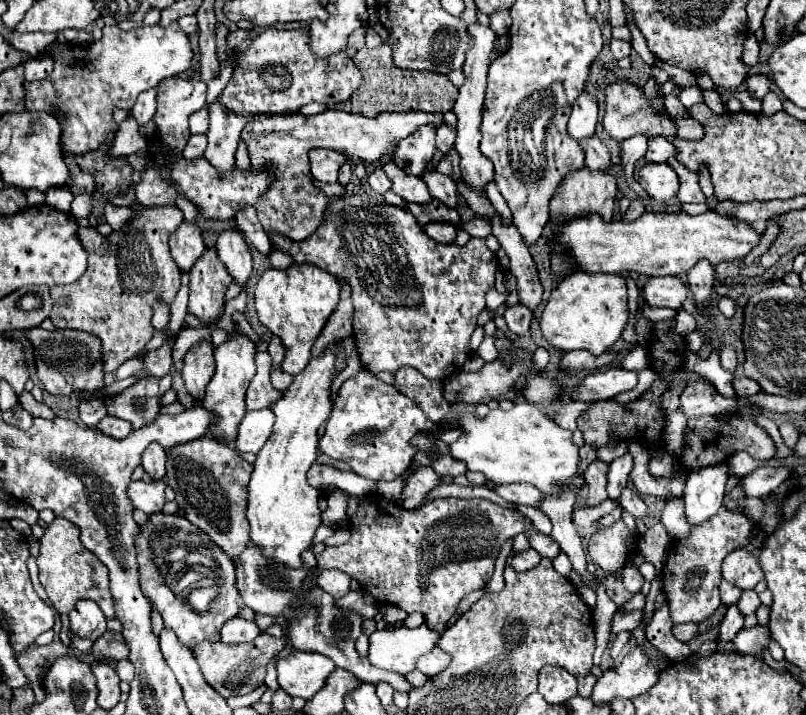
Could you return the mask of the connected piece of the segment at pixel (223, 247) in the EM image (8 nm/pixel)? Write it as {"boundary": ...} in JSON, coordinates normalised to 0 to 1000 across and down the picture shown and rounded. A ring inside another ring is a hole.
{"boundary":[[[274,326],[269,334],[269,357],[279,376],[284,379],[287,390],[297,396],[297,401],[304,401],[306,390],[311,387],[311,354],[299,326]]]}

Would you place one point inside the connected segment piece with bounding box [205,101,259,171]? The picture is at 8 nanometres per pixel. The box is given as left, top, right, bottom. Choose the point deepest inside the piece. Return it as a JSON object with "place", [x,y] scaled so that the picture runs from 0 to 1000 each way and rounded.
{"place":[277,186]}

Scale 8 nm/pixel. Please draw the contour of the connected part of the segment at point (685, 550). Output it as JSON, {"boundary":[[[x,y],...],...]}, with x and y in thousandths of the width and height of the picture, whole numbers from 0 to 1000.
{"boundary":[[[895,709],[890,720],[885,720],[867,737],[857,737],[852,751],[840,754],[833,762],[830,779],[823,790],[823,827],[837,874],[857,869],[870,871],[887,857],[887,852],[895,846],[892,838],[895,787],[902,773],[919,768],[929,759],[929,751],[937,745],[937,737],[939,734],[924,717]]]}

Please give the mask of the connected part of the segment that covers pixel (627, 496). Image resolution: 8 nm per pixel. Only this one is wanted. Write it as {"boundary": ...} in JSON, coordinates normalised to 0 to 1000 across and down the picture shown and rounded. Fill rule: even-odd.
{"boundary":[[[775,684],[773,690],[770,690],[770,709],[775,712],[775,715],[780,715],[788,726],[795,726],[795,723],[800,723],[800,717],[803,717],[803,706],[798,703],[798,698],[793,695],[793,690],[788,687],[788,684]]]}

